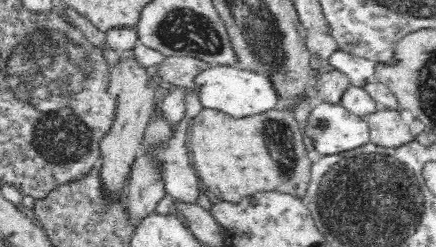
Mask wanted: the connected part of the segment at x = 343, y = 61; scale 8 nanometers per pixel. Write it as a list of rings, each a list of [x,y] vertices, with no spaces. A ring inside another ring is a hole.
[[[337,49],[329,55],[327,61],[335,70],[339,70],[345,74],[349,85],[363,88],[368,81],[373,80],[375,65],[373,60]]]

